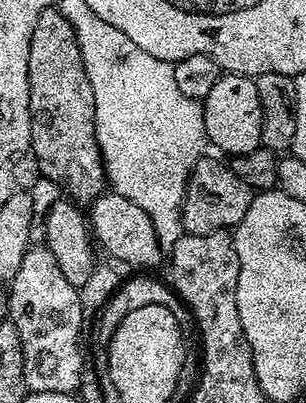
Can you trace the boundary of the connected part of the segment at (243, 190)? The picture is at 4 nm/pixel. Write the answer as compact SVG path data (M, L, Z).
M201 158L194 166L184 191L184 204L180 207L184 231L189 236L194 234L214 234L235 229L246 210L250 210L254 192L223 159L208 160Z

